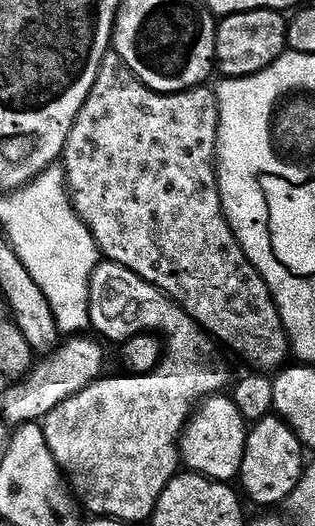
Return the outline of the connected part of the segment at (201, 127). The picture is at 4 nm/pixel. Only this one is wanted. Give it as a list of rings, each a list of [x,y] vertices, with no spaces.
[[[107,51],[104,61],[100,65],[100,73],[96,73],[96,85],[92,85],[92,93],[88,93],[88,101],[80,109],[76,121],[70,130],[70,136],[66,142],[64,152],[64,170],[66,172],[66,186],[70,193],[70,201],[74,205],[74,211],[86,222],[99,252],[109,262],[119,263],[124,269],[135,271],[144,281],[152,284],[156,290],[163,291],[169,299],[174,300],[179,307],[183,307],[187,313],[198,322],[207,336],[219,339],[226,347],[231,347],[242,359],[251,363],[253,370],[258,373],[274,373],[287,366],[292,355],[290,336],[282,328],[282,318],[278,312],[278,306],[270,295],[270,290],[260,273],[248,261],[244,249],[236,241],[232,233],[230,223],[222,208],[222,198],[218,188],[218,97],[209,86],[194,87],[191,91],[181,91],[175,95],[162,95],[159,91],[148,89],[128,69],[128,65],[119,57],[117,51]]]

